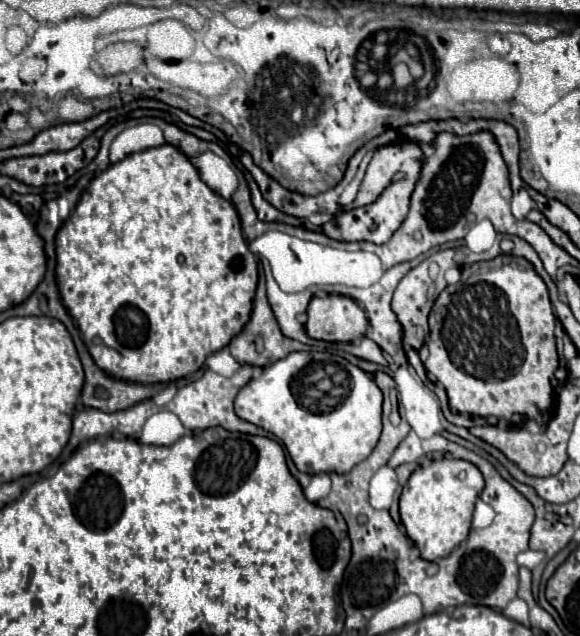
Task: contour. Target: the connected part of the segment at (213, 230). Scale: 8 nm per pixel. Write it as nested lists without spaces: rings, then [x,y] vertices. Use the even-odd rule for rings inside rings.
[[[158,145],[152,149],[144,149],[138,153],[132,153],[124,157],[118,163],[112,163],[106,171],[102,171],[98,177],[94,177],[88,185],[88,189],[82,193],[76,209],[70,213],[66,223],[60,227],[56,235],[56,281],[62,295],[62,301],[70,315],[76,319],[82,339],[94,359],[94,363],[110,373],[116,379],[136,381],[136,383],[166,383],[180,379],[188,373],[198,371],[206,357],[210,353],[220,351],[230,343],[234,335],[242,331],[246,321],[250,319],[252,311],[252,299],[258,283],[258,263],[252,251],[248,249],[248,241],[242,235],[238,213],[234,211],[234,205],[228,199],[222,199],[218,193],[214,193],[202,179],[198,169],[190,163],[190,159],[178,151],[174,145]]]

